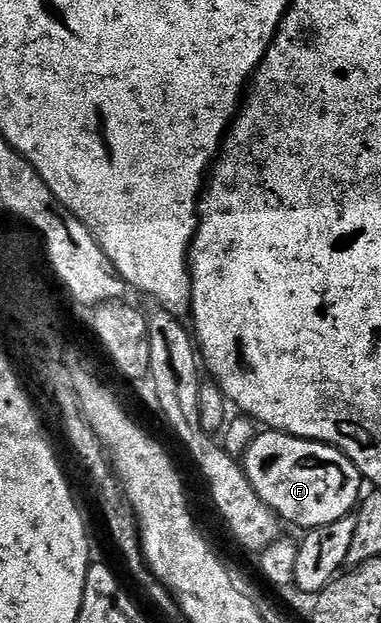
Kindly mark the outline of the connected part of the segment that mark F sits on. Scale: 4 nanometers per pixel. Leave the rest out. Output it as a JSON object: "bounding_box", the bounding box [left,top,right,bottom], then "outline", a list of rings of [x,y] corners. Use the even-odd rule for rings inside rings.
{"bounding_box":[242,429,362,529],"outline":[[[264,429],[242,454],[242,464],[245,476],[258,497],[285,524],[293,523],[303,529],[330,525],[339,519],[349,518],[362,498],[359,469],[350,457],[329,443]]]}

